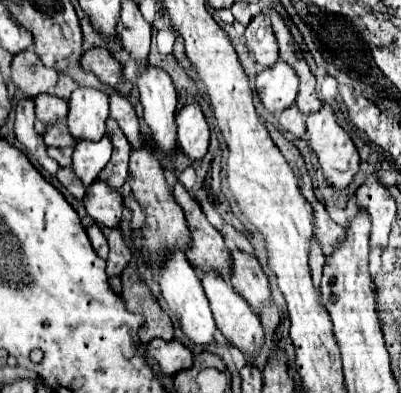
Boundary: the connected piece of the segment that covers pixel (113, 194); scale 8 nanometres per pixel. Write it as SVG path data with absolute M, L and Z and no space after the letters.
M94 181L84 197L84 205L88 215L104 227L116 227L122 217L122 195L120 191L112 191L106 183Z

